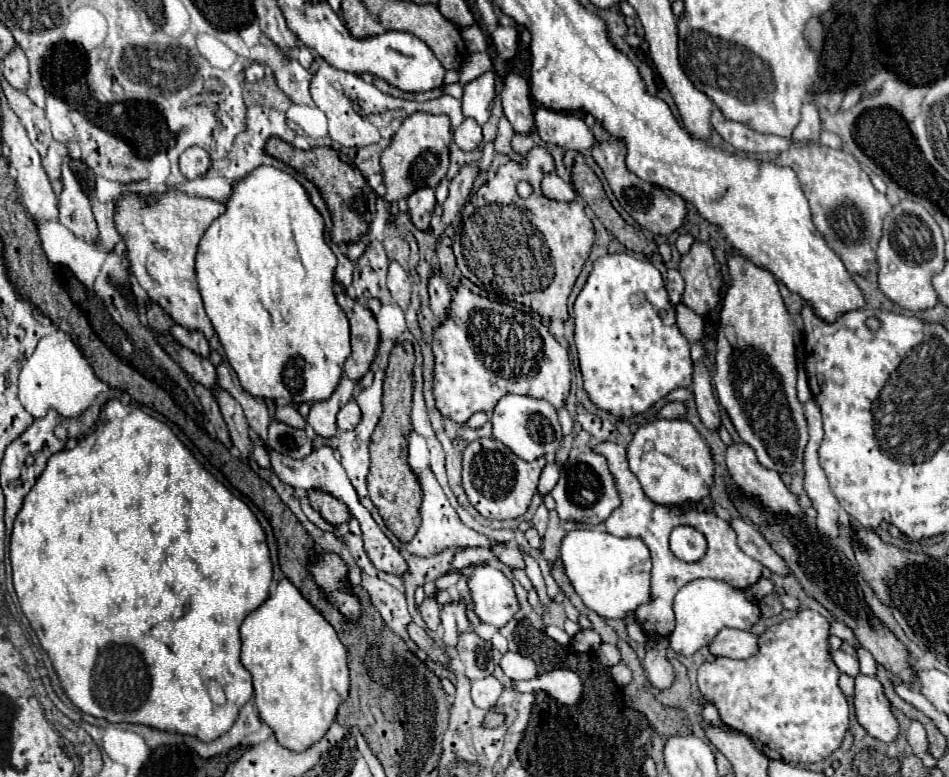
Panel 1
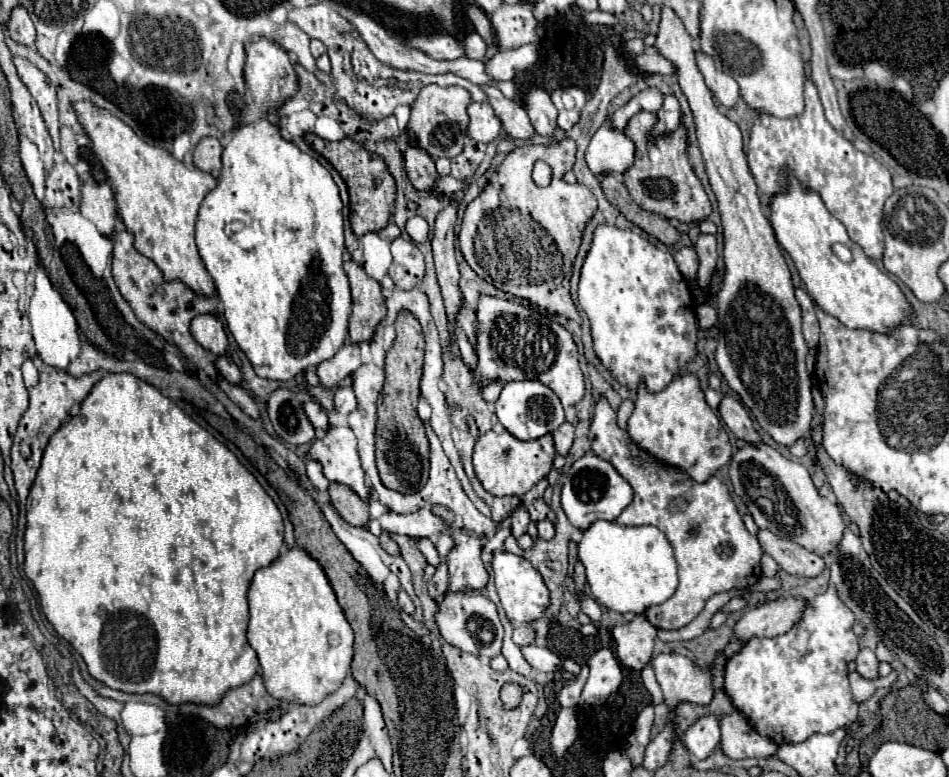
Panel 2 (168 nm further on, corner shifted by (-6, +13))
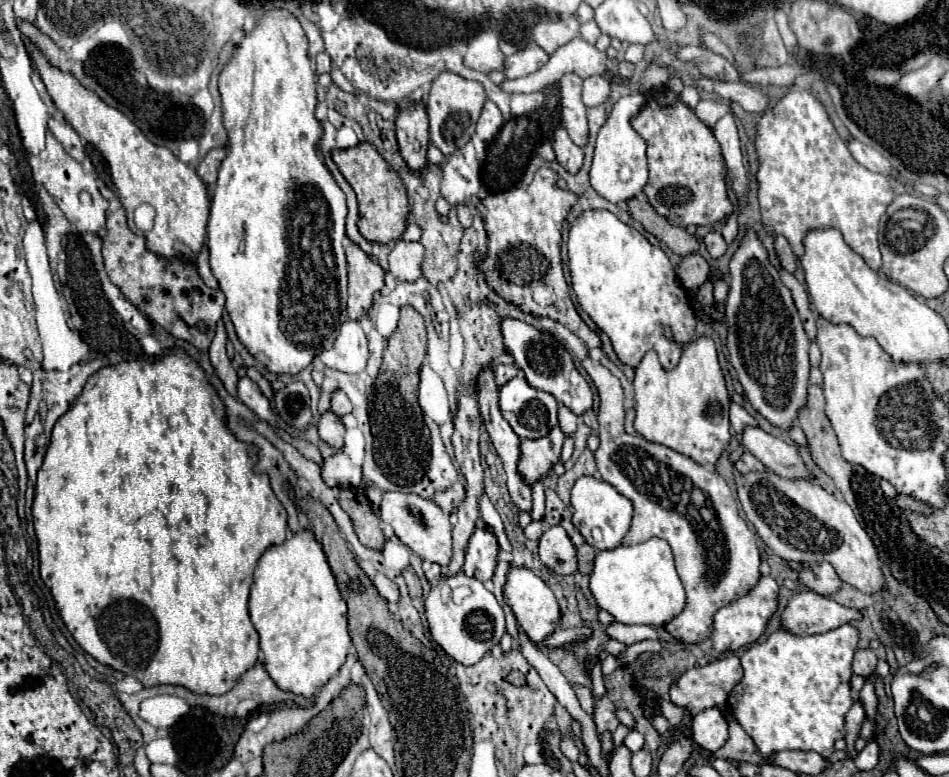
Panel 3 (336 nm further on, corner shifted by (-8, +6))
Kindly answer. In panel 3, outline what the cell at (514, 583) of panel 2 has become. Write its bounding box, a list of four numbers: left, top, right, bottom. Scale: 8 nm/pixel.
[504,567,560,643]

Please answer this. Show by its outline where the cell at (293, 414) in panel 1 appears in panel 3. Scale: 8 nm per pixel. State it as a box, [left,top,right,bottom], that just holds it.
[318,411,344,449]

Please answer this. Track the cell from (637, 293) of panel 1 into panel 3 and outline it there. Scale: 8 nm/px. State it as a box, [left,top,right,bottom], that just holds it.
[568,211,696,371]

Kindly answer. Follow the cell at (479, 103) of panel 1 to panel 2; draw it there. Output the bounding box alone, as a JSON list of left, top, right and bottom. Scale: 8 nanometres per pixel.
[486,44,540,80]

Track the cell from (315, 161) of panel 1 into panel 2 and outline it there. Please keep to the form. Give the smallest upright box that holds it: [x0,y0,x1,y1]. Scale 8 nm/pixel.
[306,134,396,238]

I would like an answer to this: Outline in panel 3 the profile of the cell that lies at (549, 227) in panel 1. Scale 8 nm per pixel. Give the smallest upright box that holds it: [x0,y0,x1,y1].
[478,167,600,347]

